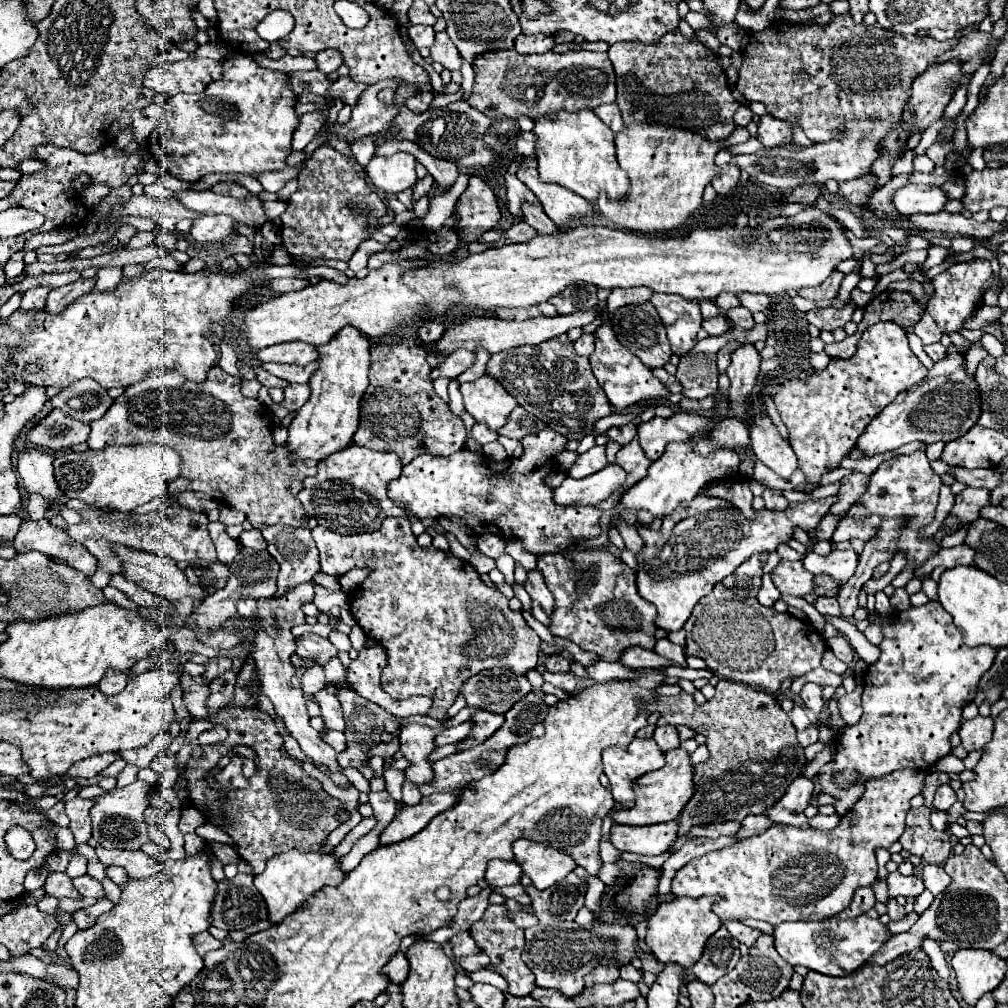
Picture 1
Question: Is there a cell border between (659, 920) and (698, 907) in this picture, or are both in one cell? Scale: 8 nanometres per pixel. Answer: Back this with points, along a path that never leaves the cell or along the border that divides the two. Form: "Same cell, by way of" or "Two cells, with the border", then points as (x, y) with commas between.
Same cell, by way of (674, 914)

